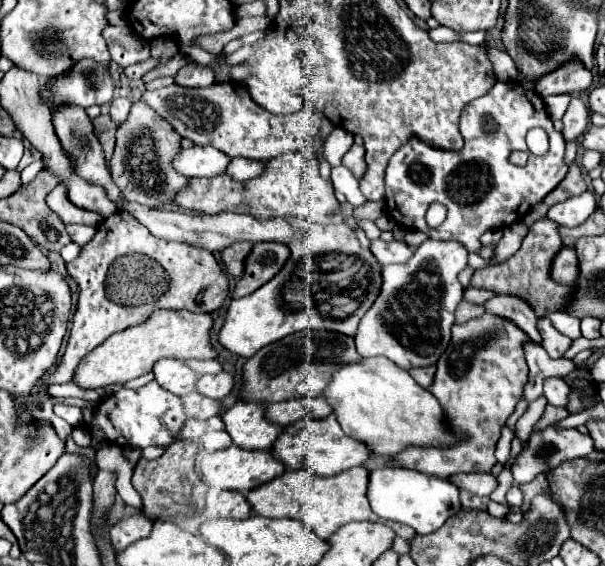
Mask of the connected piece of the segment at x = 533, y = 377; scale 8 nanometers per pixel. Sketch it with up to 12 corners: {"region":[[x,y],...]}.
{"region":[[533,340],[523,344],[529,382],[523,398],[543,394],[543,378],[575,370],[573,360],[553,360]]}

